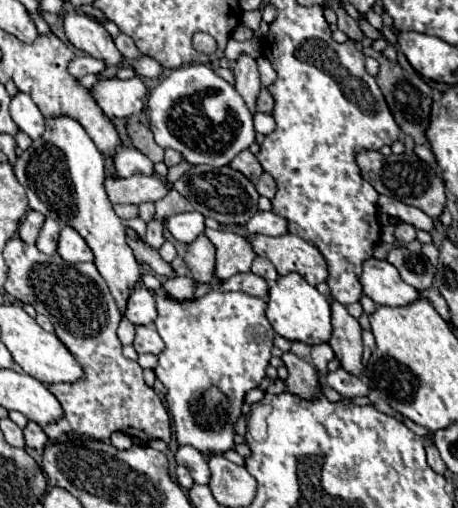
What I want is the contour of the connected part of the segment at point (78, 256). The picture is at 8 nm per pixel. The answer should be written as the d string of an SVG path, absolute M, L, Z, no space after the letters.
M63 227L61 239L57 245L57 255L63 257L69 263L81 263L81 261L93 261L93 253L87 247L87 243L81 239L81 235L73 227Z

